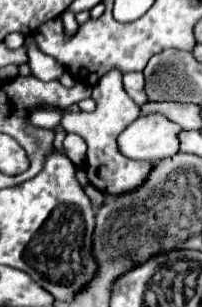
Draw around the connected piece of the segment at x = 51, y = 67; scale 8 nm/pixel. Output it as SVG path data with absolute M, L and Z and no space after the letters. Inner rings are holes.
M33 36L26 37L24 46L27 49L29 68L39 80L45 80L45 82L57 80L65 71L63 66L59 66L57 60L39 50Z

